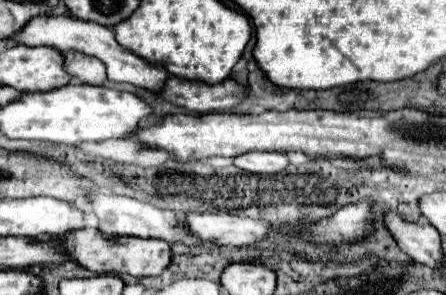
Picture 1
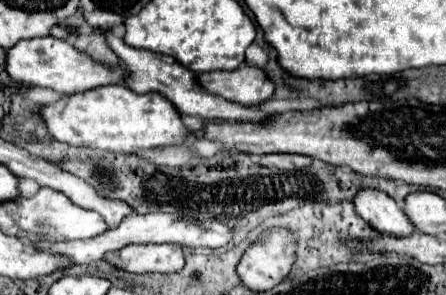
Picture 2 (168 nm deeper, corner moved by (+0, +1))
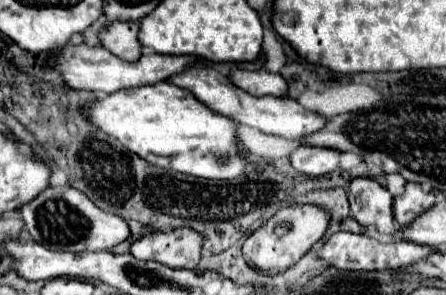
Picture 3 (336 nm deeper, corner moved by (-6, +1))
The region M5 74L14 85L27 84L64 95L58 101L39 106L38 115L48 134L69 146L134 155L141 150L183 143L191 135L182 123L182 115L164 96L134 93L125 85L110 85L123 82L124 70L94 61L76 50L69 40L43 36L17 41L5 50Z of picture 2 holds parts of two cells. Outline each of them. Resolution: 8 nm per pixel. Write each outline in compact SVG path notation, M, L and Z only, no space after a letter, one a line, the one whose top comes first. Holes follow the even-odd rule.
M54 36L33 37L17 41L5 50L5 74L14 85L27 84L52 90L64 96L73 95L101 85L123 82L125 72L121 67L109 68L98 63L73 47L72 41Z
M101 85L64 96L39 106L38 115L45 130L55 141L79 149L99 149L117 154L135 154L162 146L183 143L191 131L182 123L181 114L158 93L139 94L125 85Z

